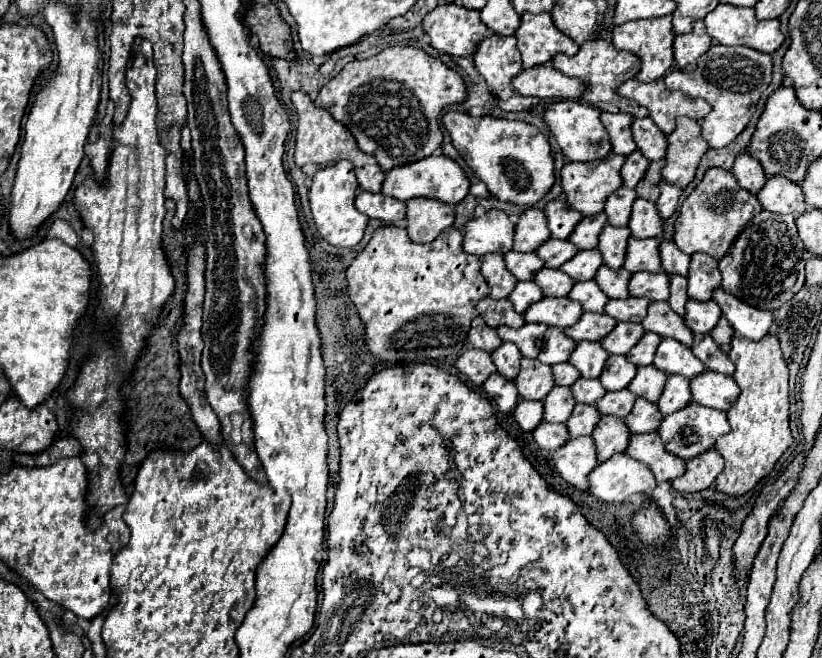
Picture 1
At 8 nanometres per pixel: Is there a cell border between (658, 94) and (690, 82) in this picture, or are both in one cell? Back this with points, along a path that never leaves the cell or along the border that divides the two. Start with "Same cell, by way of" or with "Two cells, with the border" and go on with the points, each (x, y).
Two cells, with the border (662, 78), (669, 90), (680, 90), (693, 98), (706, 100), (712, 106), (709, 115), (700, 121)

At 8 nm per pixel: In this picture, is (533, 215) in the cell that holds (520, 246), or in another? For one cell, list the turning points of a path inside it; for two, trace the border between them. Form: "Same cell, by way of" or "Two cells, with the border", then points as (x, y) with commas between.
Same cell, by way of (518, 243)

